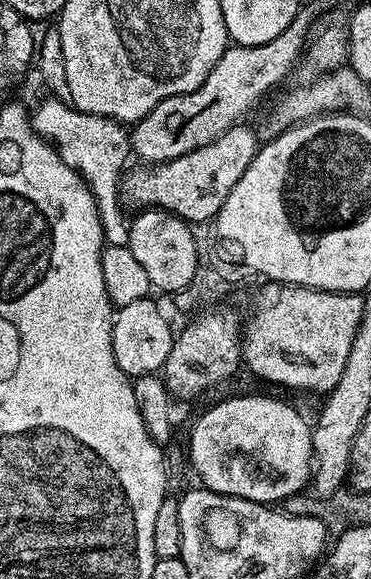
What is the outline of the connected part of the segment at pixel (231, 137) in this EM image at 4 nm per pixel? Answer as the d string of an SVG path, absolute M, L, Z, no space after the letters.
M246 123L233 125L224 131L224 135L212 139L212 143L188 151L188 155L180 155L171 161L146 163L138 167L142 169L131 168L120 182L121 200L125 204L127 201L134 211L165 209L187 223L213 222L220 207L224 207L224 199L232 195L232 187L240 183L240 175L248 171L248 163L252 163L259 148L260 141L253 128L250 130Z

